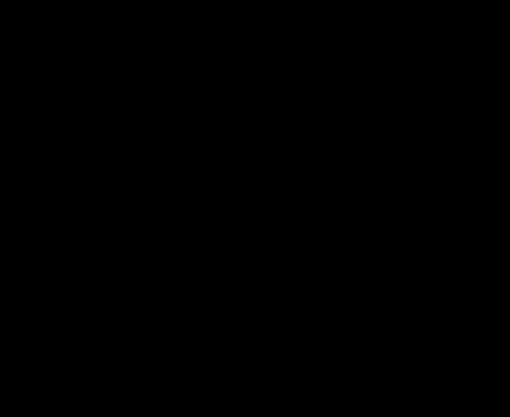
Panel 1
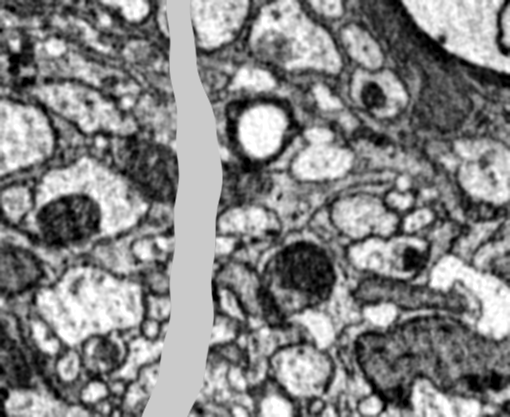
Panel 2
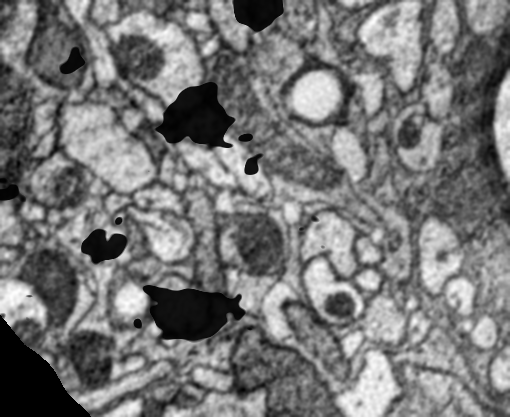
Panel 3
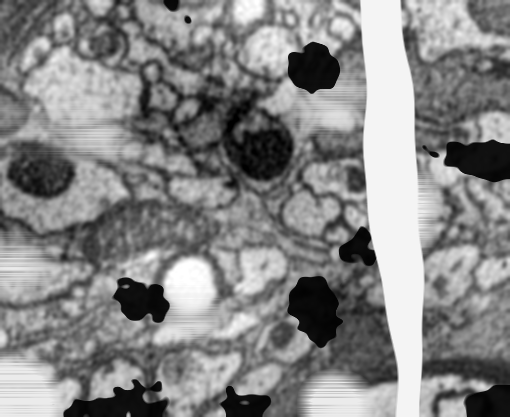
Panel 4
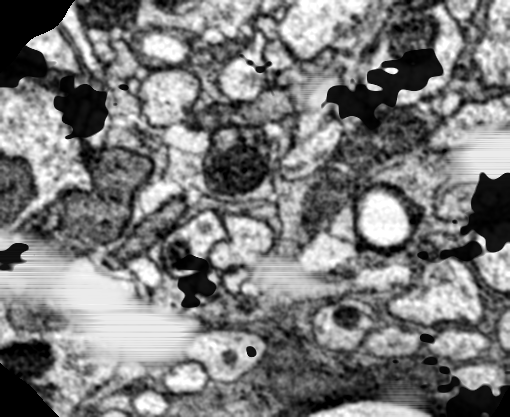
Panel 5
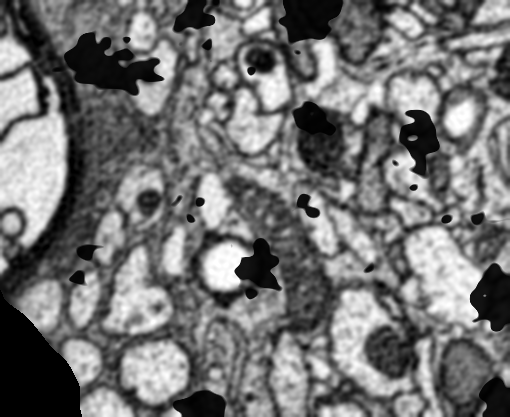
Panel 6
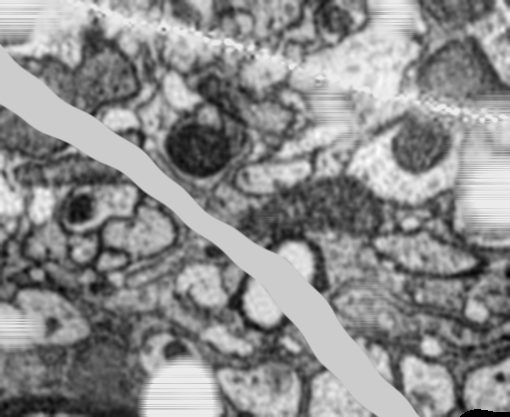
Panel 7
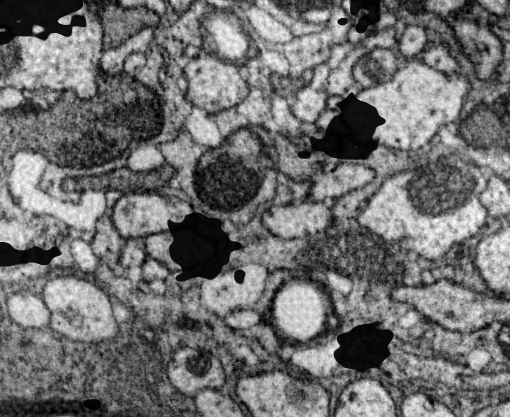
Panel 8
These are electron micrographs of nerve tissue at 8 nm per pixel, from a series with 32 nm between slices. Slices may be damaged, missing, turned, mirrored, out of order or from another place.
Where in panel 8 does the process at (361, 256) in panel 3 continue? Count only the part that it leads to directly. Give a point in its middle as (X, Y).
(152, 270)

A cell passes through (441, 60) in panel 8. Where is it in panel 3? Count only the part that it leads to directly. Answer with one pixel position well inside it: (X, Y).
(42, 119)

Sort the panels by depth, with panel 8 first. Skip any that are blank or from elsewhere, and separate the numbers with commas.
8, 2, 4, 7, 5, 6, 3

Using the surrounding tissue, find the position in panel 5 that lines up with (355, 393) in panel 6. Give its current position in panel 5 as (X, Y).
(463, 60)

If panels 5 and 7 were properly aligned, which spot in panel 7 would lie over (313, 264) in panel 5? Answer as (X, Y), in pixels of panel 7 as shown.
(184, 290)

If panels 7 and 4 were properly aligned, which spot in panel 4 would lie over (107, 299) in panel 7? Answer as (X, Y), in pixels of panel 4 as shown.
(348, 271)

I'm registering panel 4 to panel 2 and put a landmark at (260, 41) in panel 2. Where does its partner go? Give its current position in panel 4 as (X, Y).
(164, 371)

